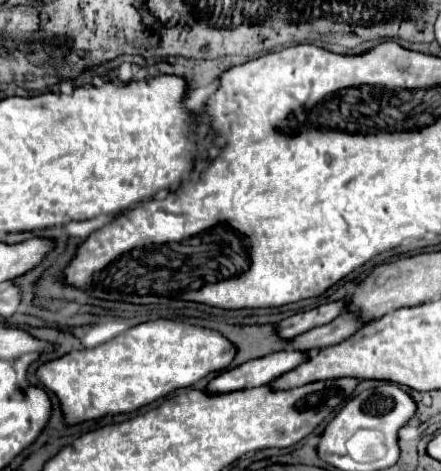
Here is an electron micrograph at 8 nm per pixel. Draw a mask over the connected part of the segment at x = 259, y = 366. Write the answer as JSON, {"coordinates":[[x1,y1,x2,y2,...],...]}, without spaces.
{"coordinates":[[304,350,272,352,268,356,244,362,242,366,222,372,218,378,214,378,208,384,208,392,234,392,234,390,270,384,272,380,294,370,308,358,310,358,308,352,304,352]]}

